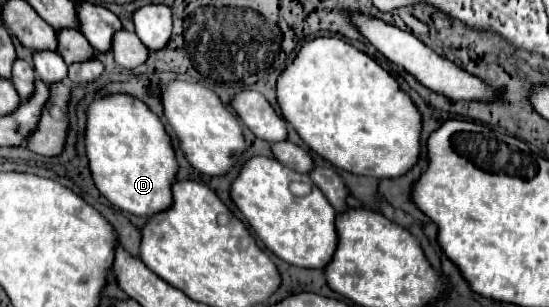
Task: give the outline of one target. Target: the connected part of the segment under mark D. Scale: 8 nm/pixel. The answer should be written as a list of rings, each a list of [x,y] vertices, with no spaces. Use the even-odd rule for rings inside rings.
[[[119,93],[93,101],[87,117],[85,143],[93,181],[101,195],[115,207],[133,215],[153,217],[173,205],[171,185],[179,171],[175,149],[161,117],[141,99]]]

